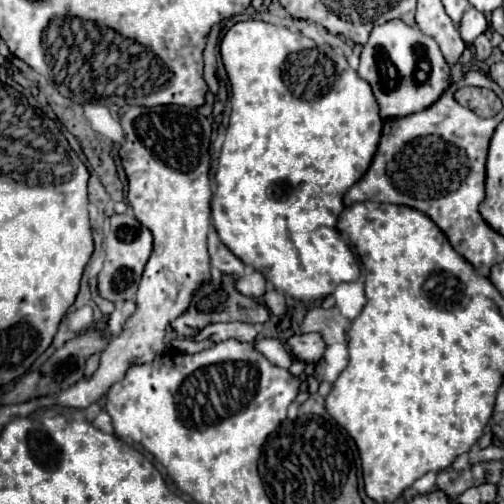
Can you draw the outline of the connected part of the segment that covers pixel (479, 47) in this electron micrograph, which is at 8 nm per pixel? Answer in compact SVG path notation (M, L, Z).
M481 34L481 36L471 44L471 52L473 52L475 60L479 60L479 62L487 60L487 58L491 56L491 50L493 50L493 46L491 46L491 42L489 42L489 38L487 38L485 34Z

